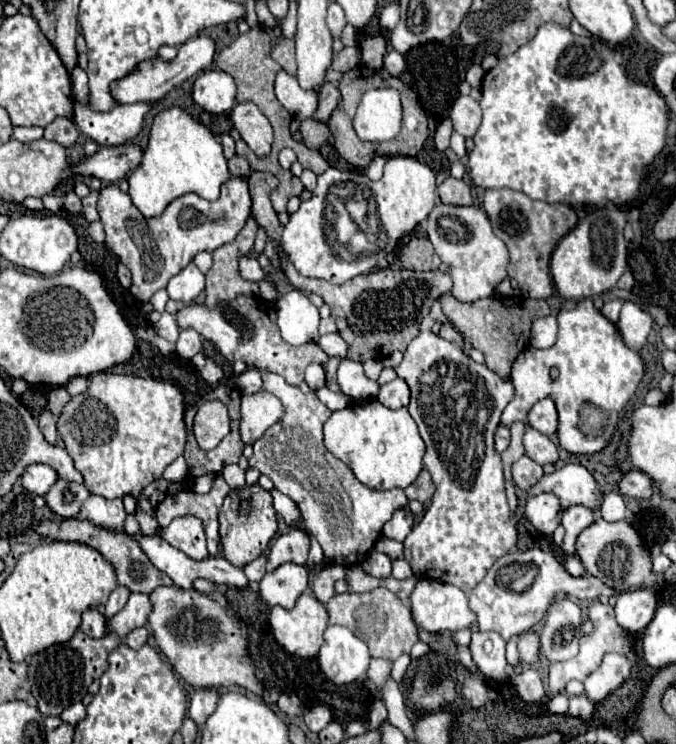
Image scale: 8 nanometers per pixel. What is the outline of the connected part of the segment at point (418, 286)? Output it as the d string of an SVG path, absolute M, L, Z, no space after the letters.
M287 260L283 264L287 280L297 290L307 290L323 296L325 304L331 308L333 318L337 320L339 334L347 342L347 358L353 362L365 362L371 358L383 360L395 350L405 350L409 342L419 334L421 320L429 314L431 304L445 292L451 290L451 276L439 270L431 272L413 272L413 270L373 270L361 274L343 286L331 284L321 278L301 276Z

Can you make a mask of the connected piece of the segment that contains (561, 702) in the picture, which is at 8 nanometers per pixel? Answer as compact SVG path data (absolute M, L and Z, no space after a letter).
M555 694L555 696L549 698L547 706L549 706L549 710L551 710L553 714L567 714L569 698L567 698L567 694Z

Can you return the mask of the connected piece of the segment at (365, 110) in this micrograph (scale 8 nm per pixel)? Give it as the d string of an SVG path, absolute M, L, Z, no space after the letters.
M393 88L365 92L357 108L353 126L361 140L383 142L395 138L401 128L399 92Z

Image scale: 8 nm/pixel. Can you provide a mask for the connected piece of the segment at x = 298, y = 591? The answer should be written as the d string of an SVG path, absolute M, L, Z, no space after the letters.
M287 562L277 570L273 570L271 574L263 576L259 584L259 594L269 606L293 608L297 598L307 590L307 586L309 586L309 568Z

